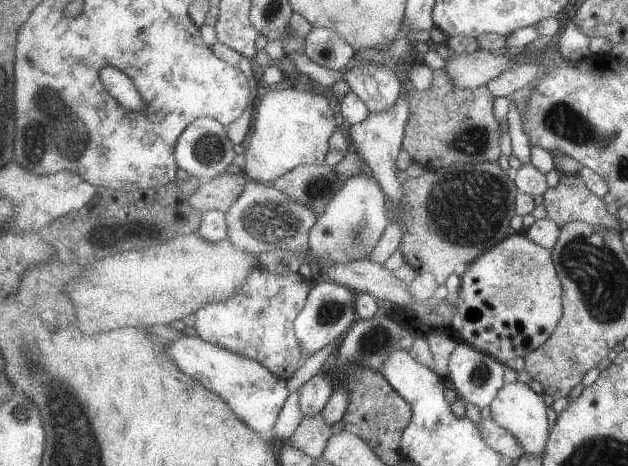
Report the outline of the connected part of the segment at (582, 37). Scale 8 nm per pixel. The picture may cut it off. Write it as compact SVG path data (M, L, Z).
M572 18L567 22L563 31L558 33L555 44L566 61L578 61L593 55L589 48L591 37Z

